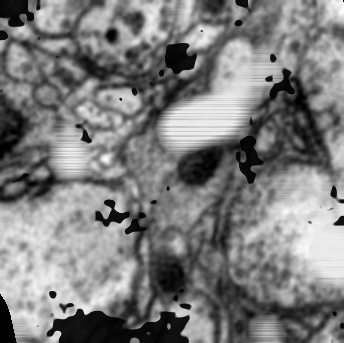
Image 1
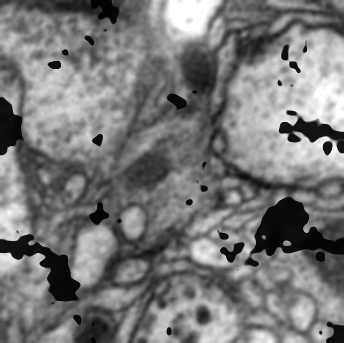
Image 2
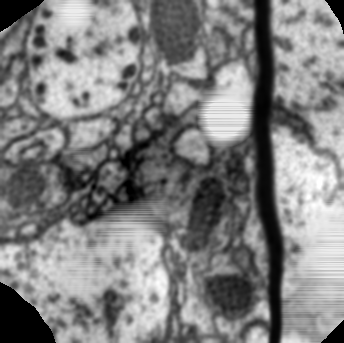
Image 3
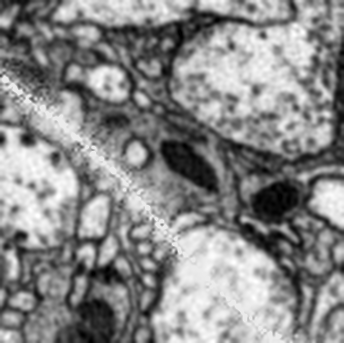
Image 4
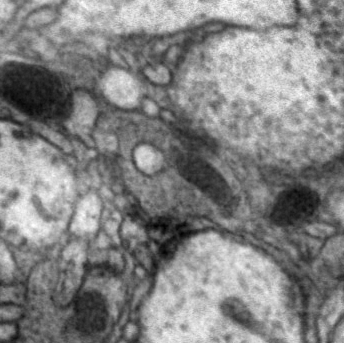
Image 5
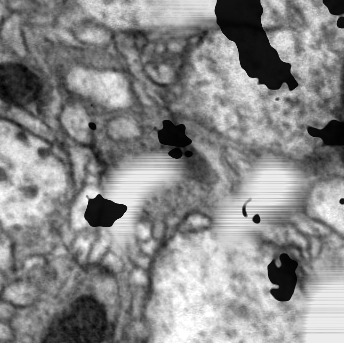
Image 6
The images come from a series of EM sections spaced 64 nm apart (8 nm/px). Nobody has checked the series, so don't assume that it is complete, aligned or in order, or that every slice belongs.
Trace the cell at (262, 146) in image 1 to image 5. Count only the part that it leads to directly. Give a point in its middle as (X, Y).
(158, 74)

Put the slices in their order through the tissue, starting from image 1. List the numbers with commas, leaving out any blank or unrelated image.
1, 2, 6, 4, 5, 3

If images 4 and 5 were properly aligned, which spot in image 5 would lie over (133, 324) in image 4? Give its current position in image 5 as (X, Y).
(125, 318)

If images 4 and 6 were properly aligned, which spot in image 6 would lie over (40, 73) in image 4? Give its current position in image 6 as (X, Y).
(49, 78)

